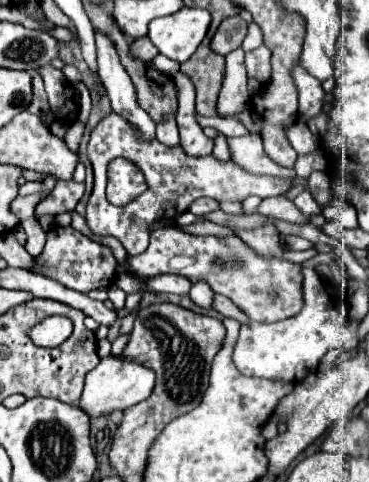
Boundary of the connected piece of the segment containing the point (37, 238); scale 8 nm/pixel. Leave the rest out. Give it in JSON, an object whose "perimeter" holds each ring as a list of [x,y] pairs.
{"perimeter":[[[36,217],[26,219],[26,221],[22,223],[22,227],[24,227],[26,235],[28,235],[28,241],[26,241],[26,251],[28,251],[30,255],[38,257],[38,255],[42,253],[42,249],[44,249],[44,243],[46,243],[46,233],[40,229],[40,225],[38,225]]]}

